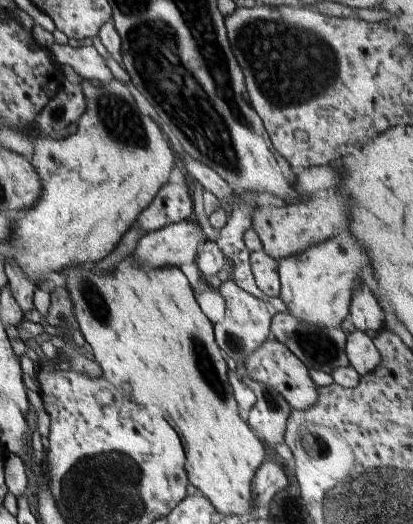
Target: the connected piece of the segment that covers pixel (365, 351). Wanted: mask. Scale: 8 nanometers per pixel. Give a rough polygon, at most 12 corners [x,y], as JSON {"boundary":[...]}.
{"boundary":[[360,329],[347,335],[350,366],[360,376],[382,360],[373,338]]}

